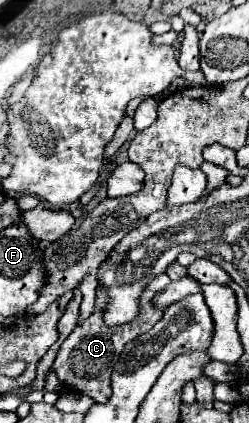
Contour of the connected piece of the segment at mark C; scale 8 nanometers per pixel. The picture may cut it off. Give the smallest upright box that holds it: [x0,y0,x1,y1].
[53,273,171,403]

